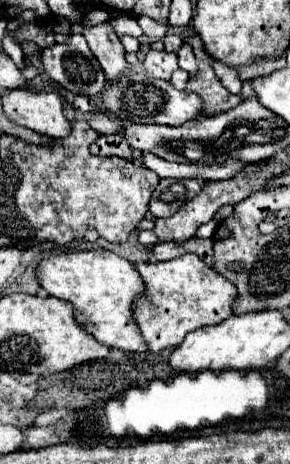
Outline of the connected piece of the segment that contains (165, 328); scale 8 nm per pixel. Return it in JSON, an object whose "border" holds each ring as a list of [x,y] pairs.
{"border":[[[182,255],[166,263],[134,263],[134,267],[144,281],[144,293],[140,293],[140,297],[134,299],[134,321],[140,327],[142,337],[146,339],[148,353],[152,355],[170,347],[178,347],[190,331],[196,331],[204,325],[218,325],[220,321],[232,315],[236,287],[222,275],[218,275],[214,269],[206,267],[204,261],[200,261],[194,255]]]}

